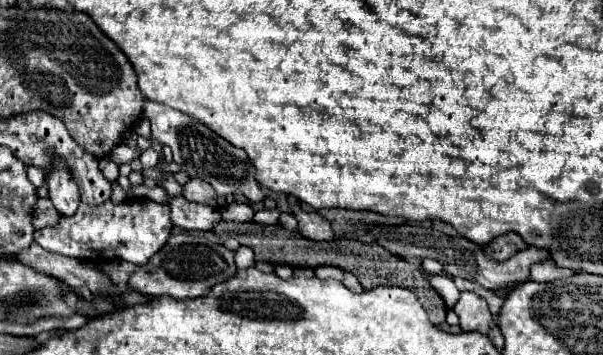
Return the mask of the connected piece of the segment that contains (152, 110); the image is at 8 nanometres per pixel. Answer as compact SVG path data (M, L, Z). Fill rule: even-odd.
M146 102L144 116L148 116L150 124L152 124L152 136L150 138L138 136L140 150L152 148L152 142L166 144L172 148L174 162L184 172L188 172L190 178L200 178L200 180L206 180L208 184L212 184L216 194L228 196L228 194L238 192L238 194L244 194L252 202L260 202L264 198L262 186L256 180L256 168L252 166L248 154L242 148L232 146L230 142L226 142L222 136L212 132L202 122L198 122L198 120L178 112L178 110L172 110L172 108L164 108L164 106Z

